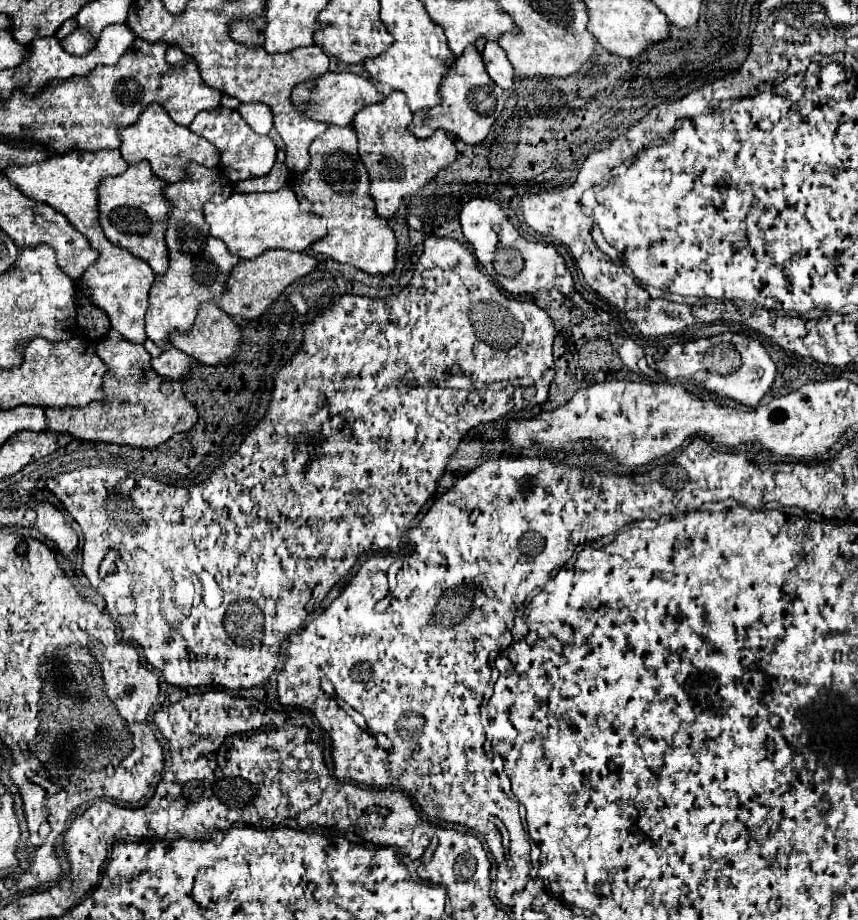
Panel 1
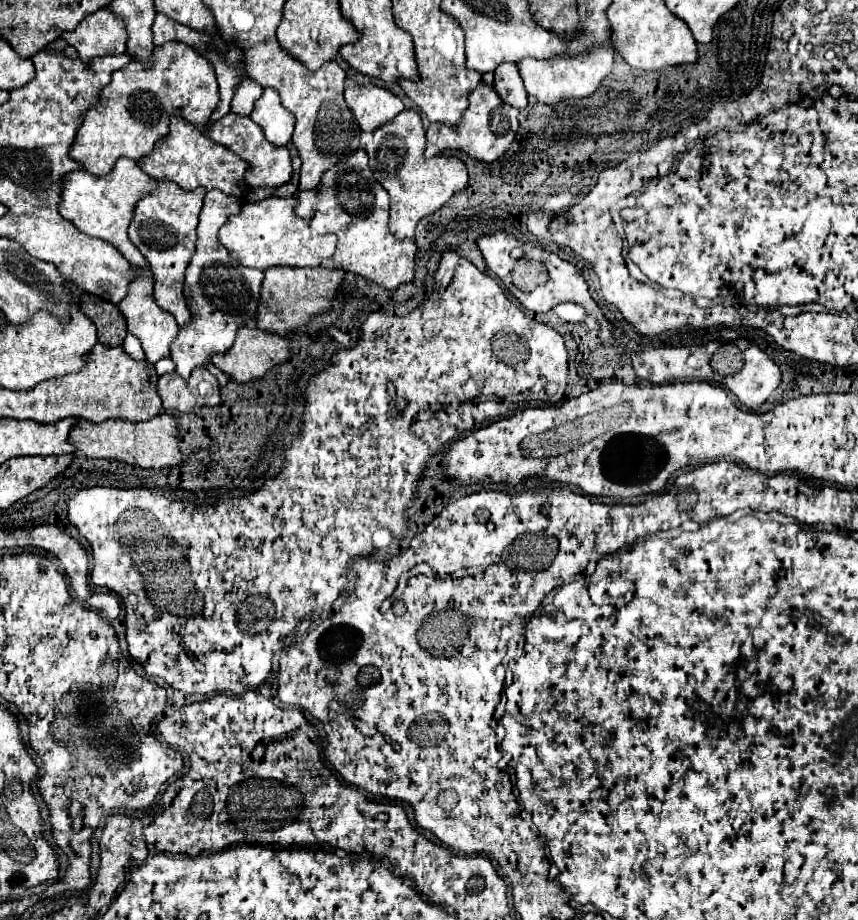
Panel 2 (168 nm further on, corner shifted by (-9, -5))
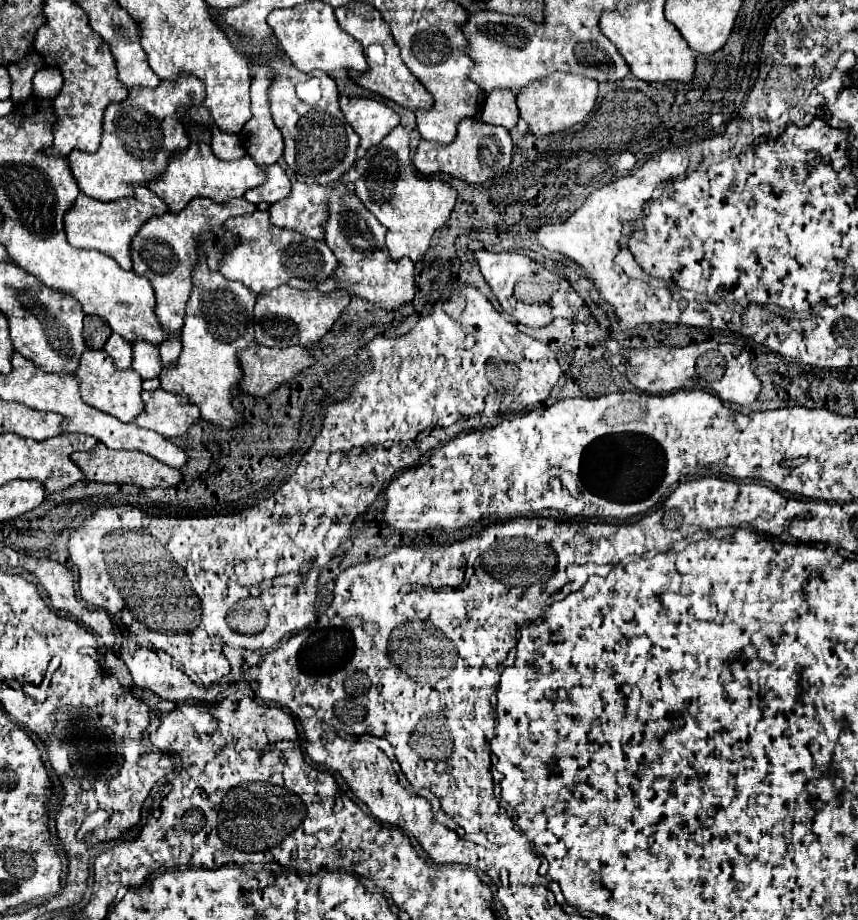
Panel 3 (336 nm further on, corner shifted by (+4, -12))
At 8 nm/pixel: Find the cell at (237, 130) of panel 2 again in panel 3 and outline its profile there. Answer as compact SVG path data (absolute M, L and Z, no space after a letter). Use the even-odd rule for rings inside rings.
M275 163L275 165L269 165L265 167L265 183L259 185L259 187L253 187L253 189L247 189L245 191L245 199L251 201L251 203L275 203L279 199L285 199L291 191L291 183L289 183L289 177L285 173L285 169Z

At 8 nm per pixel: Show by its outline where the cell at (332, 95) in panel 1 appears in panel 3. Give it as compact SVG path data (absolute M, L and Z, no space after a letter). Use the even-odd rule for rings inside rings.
M351 97L341 111L353 131L361 137L361 147L365 149L377 145L395 125L399 125L399 115L377 99Z

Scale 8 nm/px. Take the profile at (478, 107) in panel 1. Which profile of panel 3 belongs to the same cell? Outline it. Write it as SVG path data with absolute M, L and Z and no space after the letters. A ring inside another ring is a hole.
M465 117L459 123L457 135L449 145L439 145L439 143L421 139L415 151L413 163L425 175L449 173L467 183L483 183L489 177L503 171L511 163L511 149L513 149L513 143L511 143L511 135L507 129L499 125L487 125L479 117Z

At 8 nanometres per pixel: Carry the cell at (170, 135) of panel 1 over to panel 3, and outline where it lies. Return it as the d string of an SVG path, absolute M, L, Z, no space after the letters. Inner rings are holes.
M191 141L187 149L177 151L167 165L167 171L155 179L155 185L149 185L149 189L161 197L169 211L179 213L193 197L207 197L215 203L227 203L229 199L243 197L243 193L255 185L261 185L265 181L263 169L249 157L241 157L237 161L221 161L211 153L211 147L207 143Z

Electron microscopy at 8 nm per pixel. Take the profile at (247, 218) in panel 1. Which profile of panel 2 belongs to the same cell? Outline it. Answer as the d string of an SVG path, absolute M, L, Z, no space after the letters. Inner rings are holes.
M264 198L260 202L244 204L240 214L232 216L228 224L220 228L220 242L230 252L230 256L248 268L268 270L274 266L292 268L316 268L322 260L330 258L336 250L336 236L314 236L308 222L294 214L296 198Z

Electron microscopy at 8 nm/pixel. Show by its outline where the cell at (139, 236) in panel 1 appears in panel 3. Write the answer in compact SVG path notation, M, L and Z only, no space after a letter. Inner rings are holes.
M193 199L191 205L187 205L179 213L163 213L157 217L151 217L147 223L141 225L137 235L131 241L131 259L133 259L133 271L137 275L143 275L151 281L155 291L155 315L167 333L167 339L159 345L159 353L163 359L163 365L173 363L181 353L181 339L179 333L183 329L183 317L185 317L185 303L191 293L191 269L197 261L195 241L193 237L203 235L205 239L205 251L209 255L209 267L211 271L217 271L219 257L223 255L223 247L233 237L223 229L223 223L229 217L237 215L249 215L257 207L249 203L247 199L231 199L223 205L215 205L215 201L207 199Z

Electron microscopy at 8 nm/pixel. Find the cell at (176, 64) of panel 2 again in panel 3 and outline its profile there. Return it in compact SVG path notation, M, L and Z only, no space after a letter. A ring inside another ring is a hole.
M177 75L175 81L161 81L157 87L129 87L129 97L123 103L111 103L103 117L103 139L95 153L69 153L69 167L85 195L99 201L115 201L133 193L133 185L145 185L157 179L169 157L189 145L185 127L177 117L177 109L203 105L205 83L195 75ZM141 93L141 95L139 95ZM129 107L129 109L127 109ZM149 137L149 145L139 141Z

